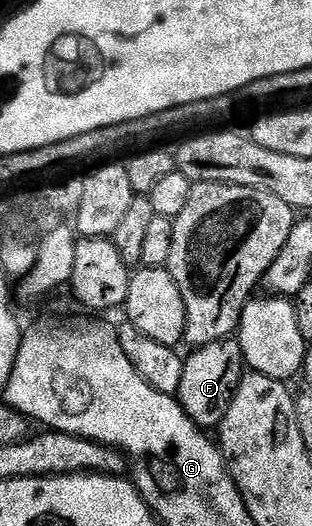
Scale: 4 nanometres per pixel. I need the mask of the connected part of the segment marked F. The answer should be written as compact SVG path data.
M224 340L208 346L201 346L186 355L181 374L181 388L178 400L181 408L202 430L214 431L225 420L225 412L229 412L229 404L233 404L233 396L241 384L245 373L243 353L238 341Z

